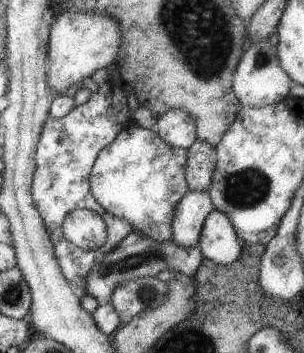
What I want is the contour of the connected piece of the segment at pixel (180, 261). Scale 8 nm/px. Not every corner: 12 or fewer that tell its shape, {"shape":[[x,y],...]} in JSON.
{"shape":[[132,231],[89,270],[85,294],[111,299],[122,283],[171,268],[194,277],[197,246]]}

